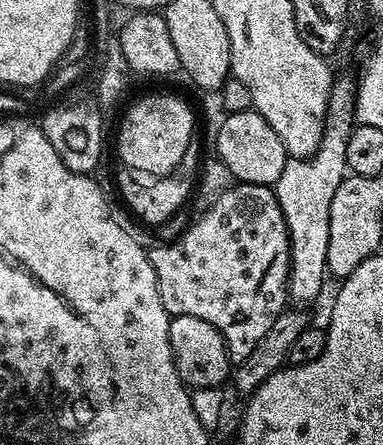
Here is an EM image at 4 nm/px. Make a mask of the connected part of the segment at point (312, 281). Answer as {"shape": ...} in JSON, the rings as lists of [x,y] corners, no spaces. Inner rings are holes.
{"shape":[[[337,79],[332,86],[330,115],[319,150],[307,158],[289,158],[274,185],[290,242],[288,298],[296,306],[314,303],[324,288],[324,276],[328,272],[326,246],[330,246],[330,202],[334,202],[334,193],[348,172],[346,142],[354,127],[355,114],[353,81]]]}

